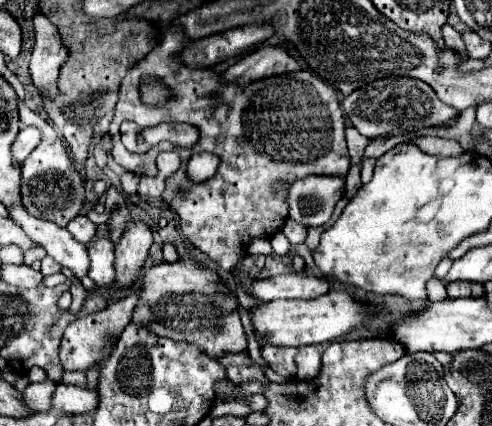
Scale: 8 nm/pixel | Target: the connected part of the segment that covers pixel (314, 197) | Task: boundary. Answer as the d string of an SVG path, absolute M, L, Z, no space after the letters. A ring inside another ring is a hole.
M306 176L288 188L288 218L304 226L322 226L330 220L336 202L344 196L342 176Z

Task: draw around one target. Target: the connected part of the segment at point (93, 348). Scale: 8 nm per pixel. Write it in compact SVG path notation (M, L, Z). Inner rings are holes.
M132 290L130 296L126 296L120 302L110 304L102 312L84 316L84 318L68 324L68 328L64 330L64 336L62 336L62 344L60 344L60 362L62 362L64 370L88 370L90 366L94 366L104 356L104 348L108 344L112 344L114 340L118 340L122 330L130 324L136 304L138 304L138 292Z

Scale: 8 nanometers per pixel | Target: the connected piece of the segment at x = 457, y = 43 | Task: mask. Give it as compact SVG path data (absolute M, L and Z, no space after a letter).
M444 26L442 34L444 34L444 40L446 40L446 46L448 46L450 50L454 50L456 54L460 54L460 58L462 58L462 60L468 60L466 44L464 44L464 40L462 40L460 32L456 32L452 26Z

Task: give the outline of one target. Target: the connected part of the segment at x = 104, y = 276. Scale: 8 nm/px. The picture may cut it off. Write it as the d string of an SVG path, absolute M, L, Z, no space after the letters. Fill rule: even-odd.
M102 236L102 238L98 238L88 248L88 254L90 254L90 260L92 260L88 276L100 288L106 288L112 282L112 276L114 276L114 268L112 268L112 262L114 262L114 244L110 242L108 236Z

